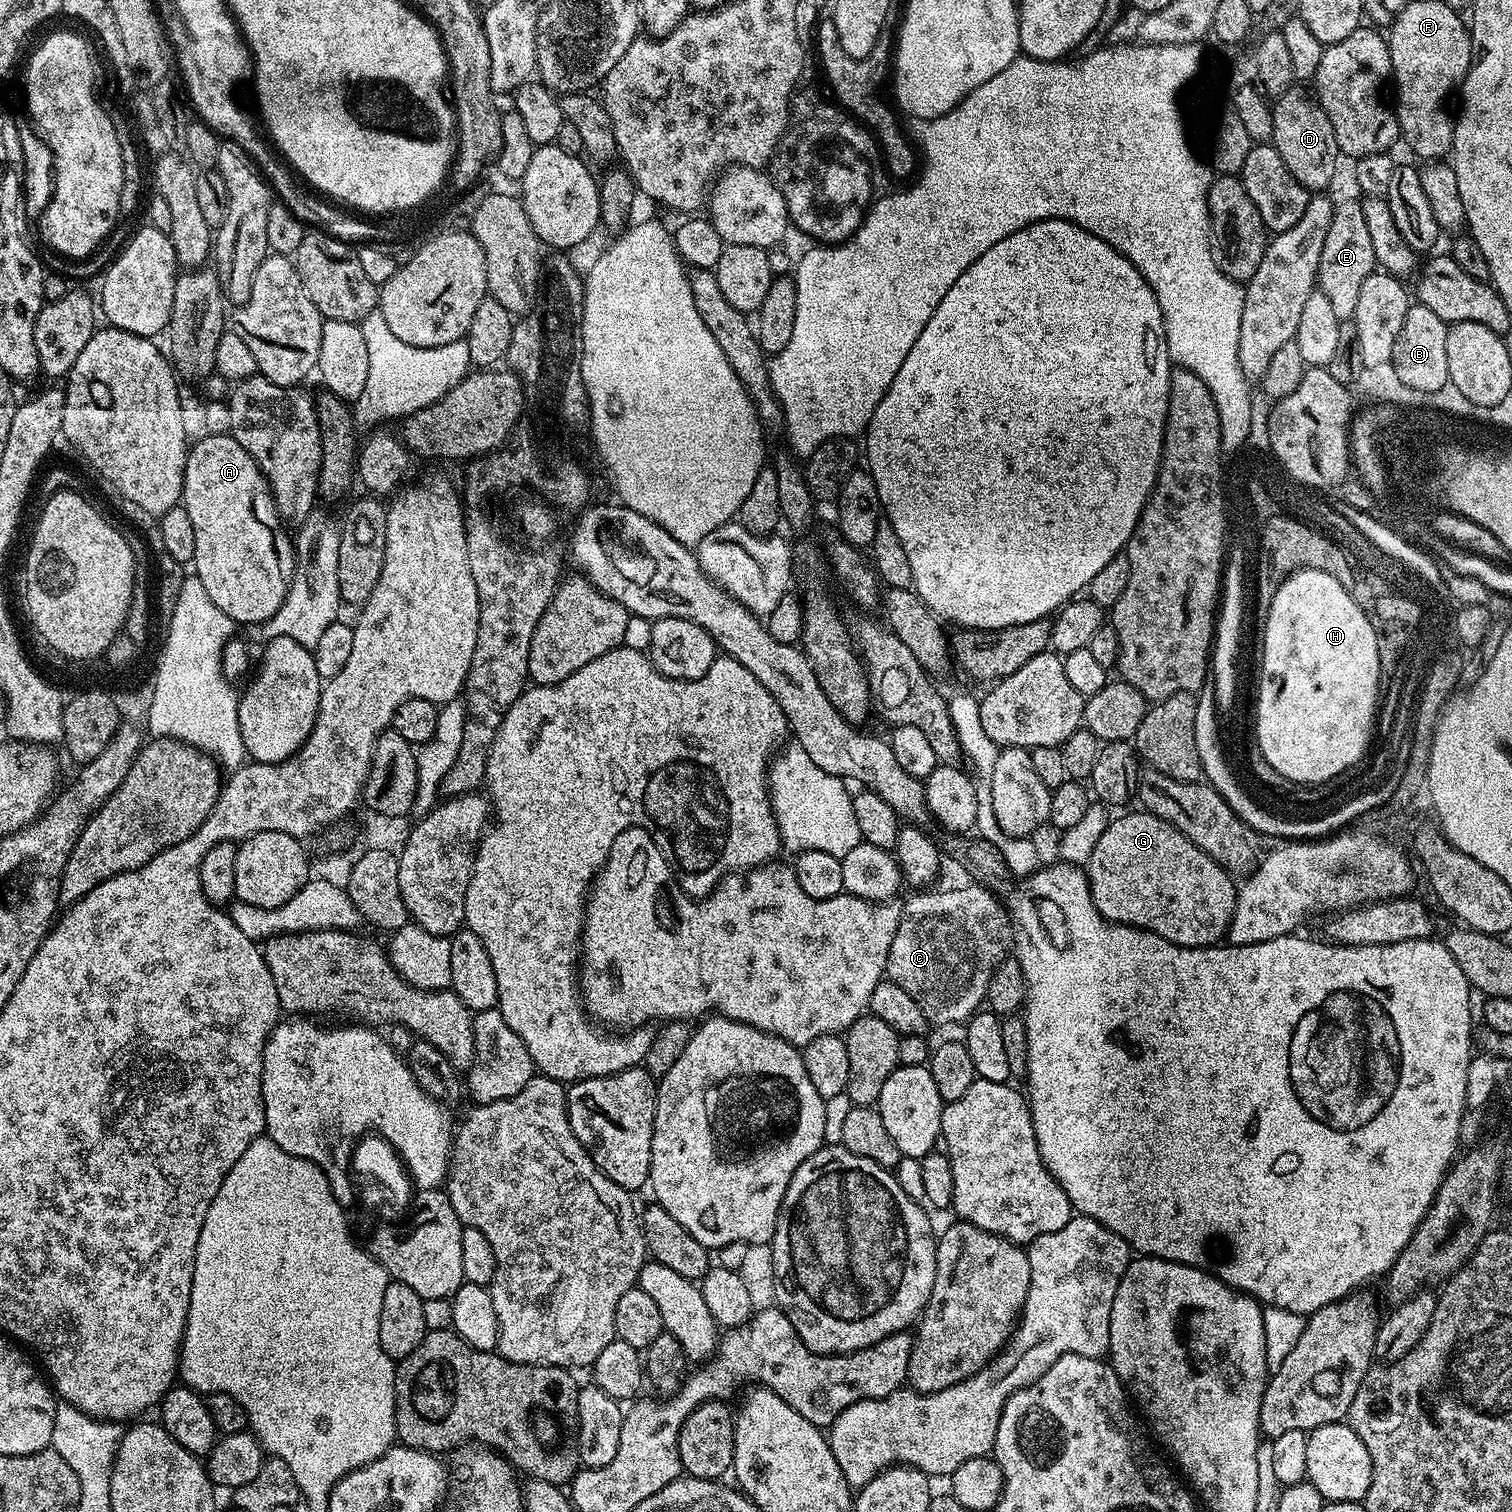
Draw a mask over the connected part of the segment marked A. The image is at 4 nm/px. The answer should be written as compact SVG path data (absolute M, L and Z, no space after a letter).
M204 434L201 437L188 450L182 497L182 507L186 514L190 514L190 523L194 525L194 575L206 586L215 606L228 615L236 626L262 626L286 598L286 590L296 569L296 546L290 532L284 529L287 527L276 509L268 480L250 454L246 454L246 450L242 450L230 434Z

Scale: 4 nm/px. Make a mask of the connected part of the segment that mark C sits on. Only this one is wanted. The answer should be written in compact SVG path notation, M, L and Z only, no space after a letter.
M979 882L969 883L969 888L948 888L945 892L920 890L900 909L898 930L890 942L887 979L902 986L922 1010L929 1025L963 1025L985 1003L990 978L998 965L1004 963L1014 944L1014 929L1008 918L1008 909L995 896L991 887Z

